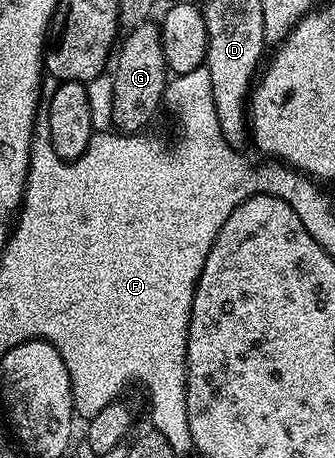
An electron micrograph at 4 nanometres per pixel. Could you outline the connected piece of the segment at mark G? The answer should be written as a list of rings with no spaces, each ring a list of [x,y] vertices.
[[[145,21],[132,29],[115,56],[117,66],[113,68],[113,126],[122,133],[140,133],[162,105],[163,93],[169,78],[164,62],[164,48],[160,40],[159,27],[152,21]]]

